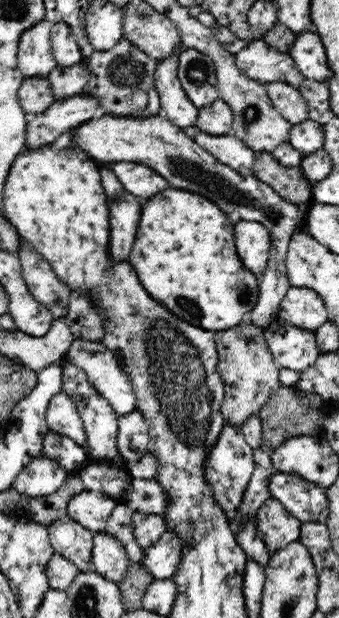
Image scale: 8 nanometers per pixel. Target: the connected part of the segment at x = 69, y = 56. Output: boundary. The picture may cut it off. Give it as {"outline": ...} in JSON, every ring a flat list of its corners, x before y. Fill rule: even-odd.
{"outline":[[54,21,54,24,52,24,51,48,57,65,64,67,76,65,84,58,80,53,72,28,64,21]]}

